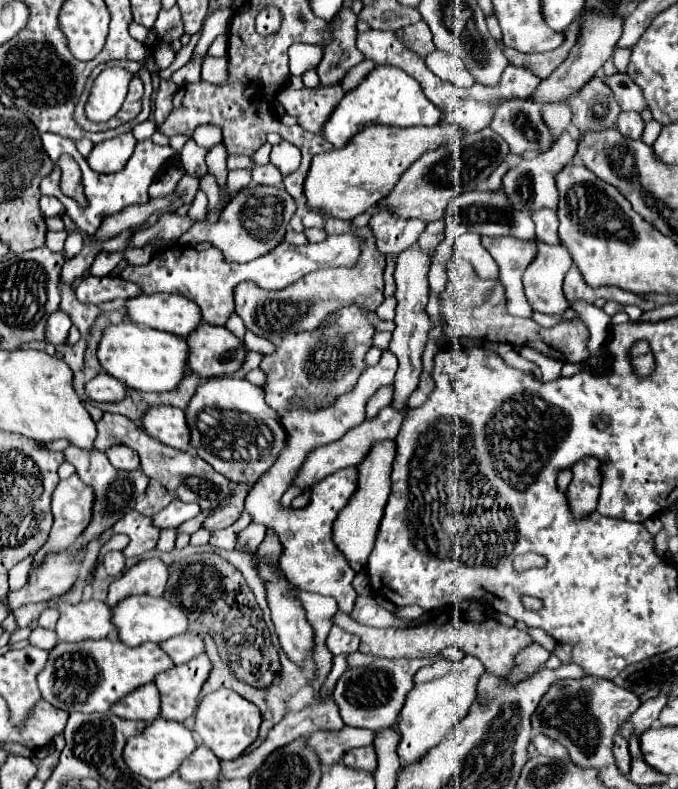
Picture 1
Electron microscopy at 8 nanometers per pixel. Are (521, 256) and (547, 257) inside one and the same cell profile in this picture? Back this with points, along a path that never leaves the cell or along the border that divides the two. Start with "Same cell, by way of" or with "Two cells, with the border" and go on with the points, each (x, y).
Two cells, with the border (534, 312), (525, 295), (522, 278), (527, 267), (531, 264), (531, 261), (535, 260), (538, 253), (536, 240)

